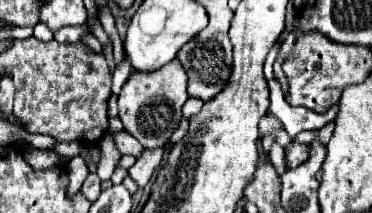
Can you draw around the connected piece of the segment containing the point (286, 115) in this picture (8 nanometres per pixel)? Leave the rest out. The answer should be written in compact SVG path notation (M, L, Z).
M280 40L273 45L264 63L264 75L267 80L270 91L270 107L269 112L275 114L283 128L287 130L287 134L291 138L295 138L295 134L303 132L303 130L319 130L325 124L329 124L337 114L339 103L334 104L327 112L318 114L306 108L293 108L285 102L281 85L276 79L273 72L273 64L277 58L281 47Z

